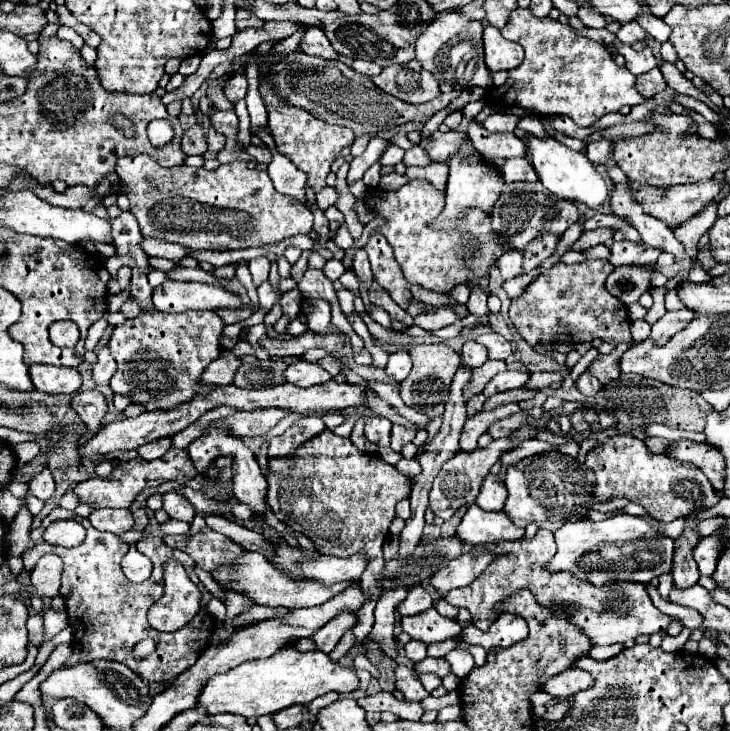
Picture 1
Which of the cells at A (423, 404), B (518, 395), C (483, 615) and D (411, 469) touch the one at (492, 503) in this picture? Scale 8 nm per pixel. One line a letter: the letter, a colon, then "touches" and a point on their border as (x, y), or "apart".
A: apart
B: apart
C: apart
D: apart

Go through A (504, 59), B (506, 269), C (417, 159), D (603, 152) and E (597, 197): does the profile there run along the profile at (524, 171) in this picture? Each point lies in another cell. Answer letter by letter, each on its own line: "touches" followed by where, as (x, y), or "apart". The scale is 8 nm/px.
A: apart
B: apart
C: apart
D: apart
E: touches (535, 171)

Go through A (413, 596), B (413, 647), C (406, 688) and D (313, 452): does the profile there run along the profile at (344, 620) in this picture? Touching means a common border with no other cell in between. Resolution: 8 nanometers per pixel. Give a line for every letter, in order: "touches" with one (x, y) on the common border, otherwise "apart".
A: apart
B: apart
C: apart
D: touches (355, 619)

